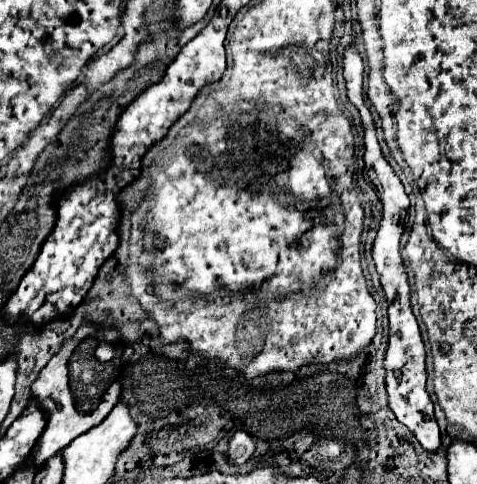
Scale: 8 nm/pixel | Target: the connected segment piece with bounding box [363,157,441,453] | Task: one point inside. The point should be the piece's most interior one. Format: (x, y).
(405, 361)

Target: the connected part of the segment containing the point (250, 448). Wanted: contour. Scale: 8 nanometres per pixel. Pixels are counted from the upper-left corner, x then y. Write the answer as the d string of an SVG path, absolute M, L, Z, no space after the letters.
M233 435L229 441L229 449L227 449L227 459L235 465L245 463L255 451L255 443L249 435Z

